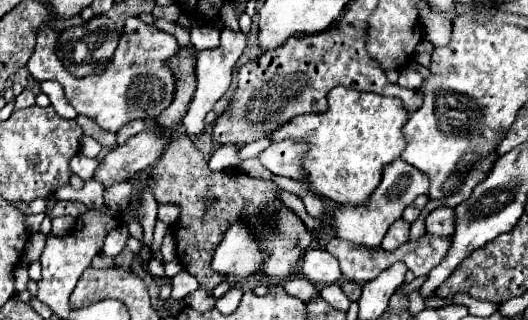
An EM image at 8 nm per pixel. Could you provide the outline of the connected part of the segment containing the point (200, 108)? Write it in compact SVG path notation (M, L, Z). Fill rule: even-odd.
M222 29L220 47L206 49L206 51L198 51L198 59L196 59L196 81L198 81L198 87L196 87L196 93L194 93L194 97L190 101L188 113L182 119L182 125L184 125L186 135L192 137L192 135L200 135L204 131L204 127L206 127L204 117L214 109L216 101L222 99L224 93L228 91L228 87L232 83L234 65L240 59L244 47L246 47L246 35L242 31L240 33L234 33L230 29Z

